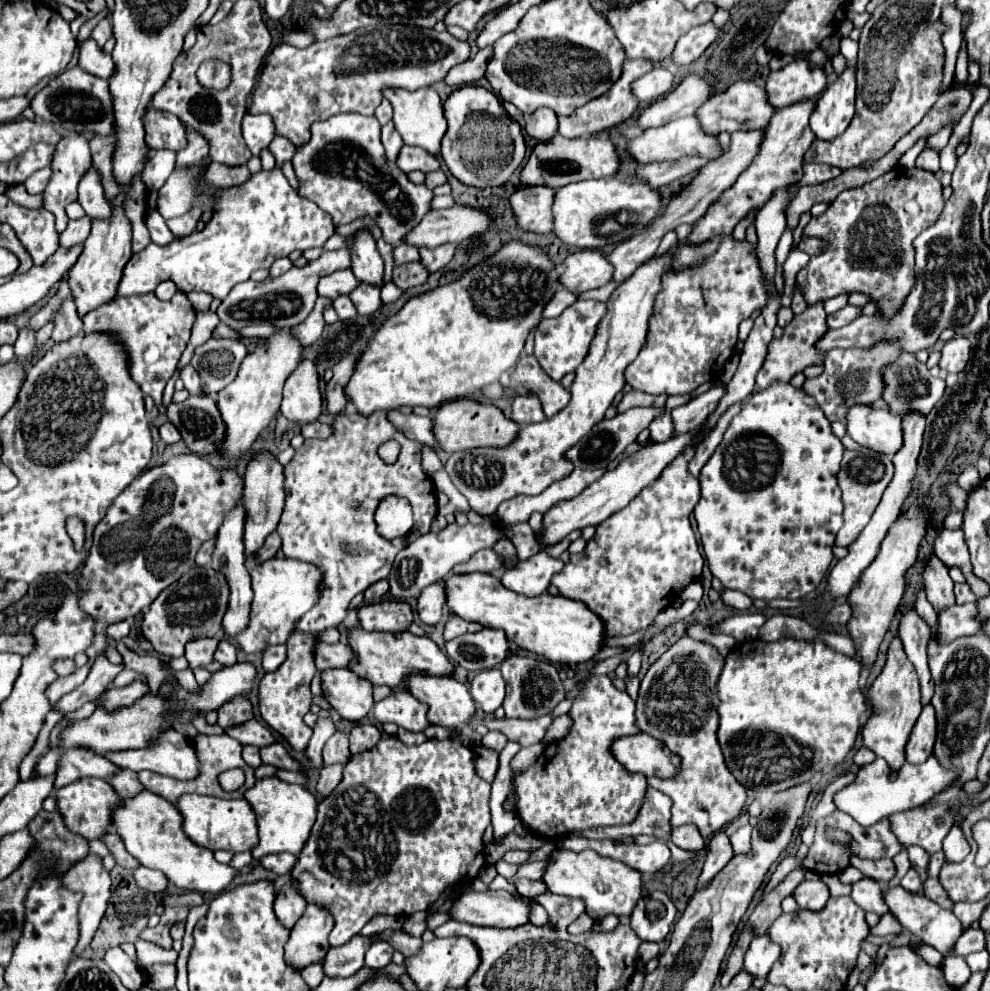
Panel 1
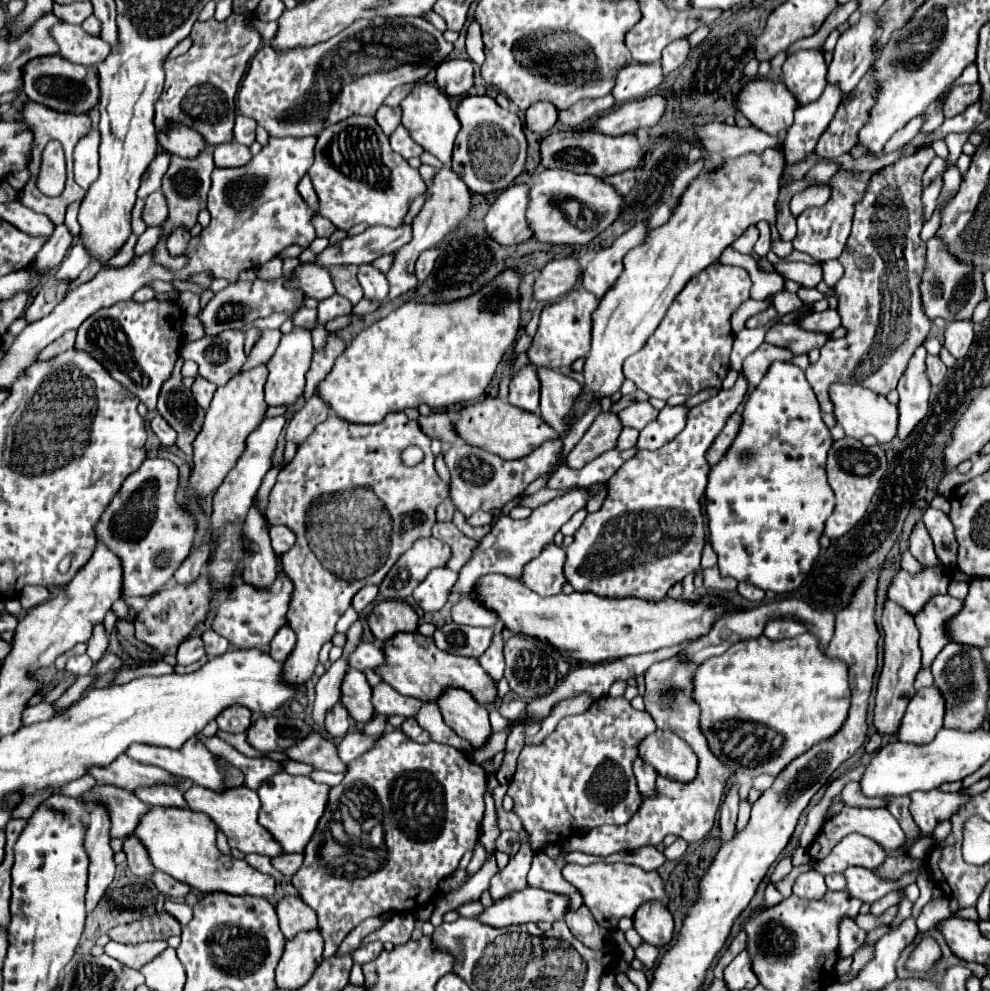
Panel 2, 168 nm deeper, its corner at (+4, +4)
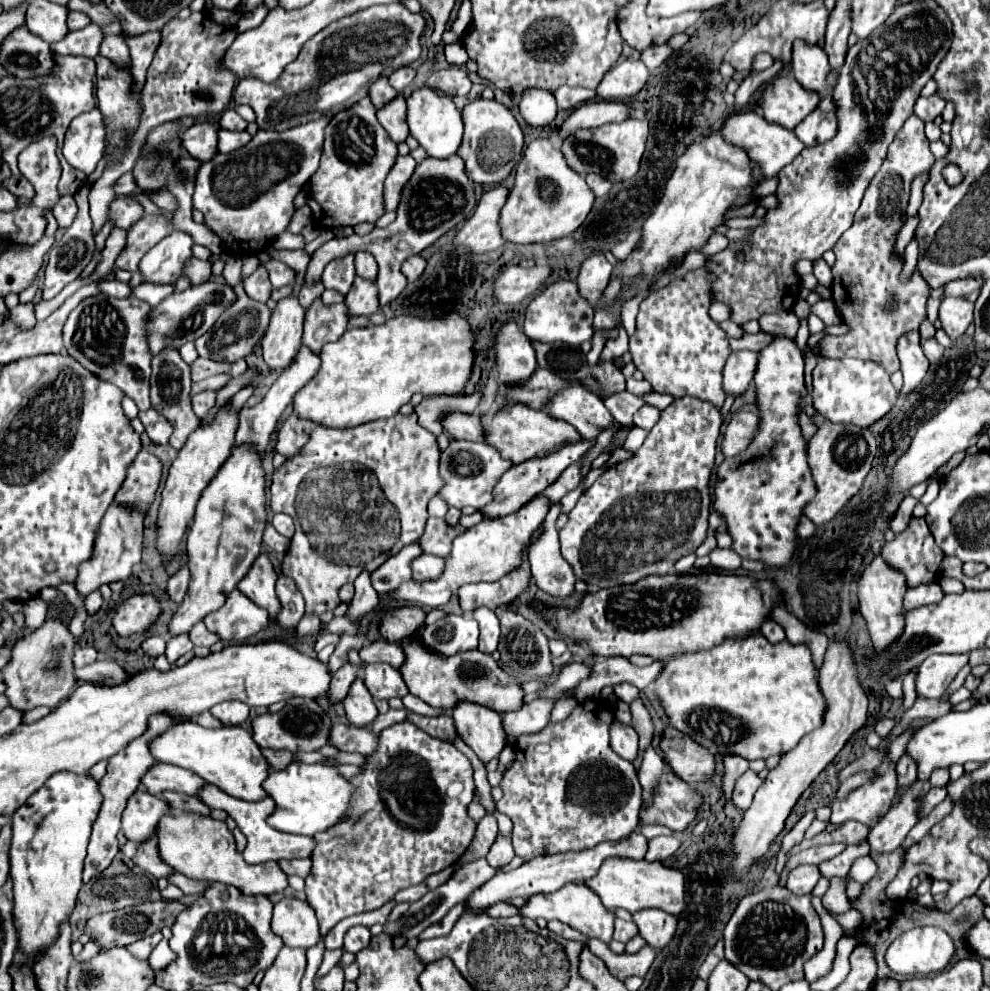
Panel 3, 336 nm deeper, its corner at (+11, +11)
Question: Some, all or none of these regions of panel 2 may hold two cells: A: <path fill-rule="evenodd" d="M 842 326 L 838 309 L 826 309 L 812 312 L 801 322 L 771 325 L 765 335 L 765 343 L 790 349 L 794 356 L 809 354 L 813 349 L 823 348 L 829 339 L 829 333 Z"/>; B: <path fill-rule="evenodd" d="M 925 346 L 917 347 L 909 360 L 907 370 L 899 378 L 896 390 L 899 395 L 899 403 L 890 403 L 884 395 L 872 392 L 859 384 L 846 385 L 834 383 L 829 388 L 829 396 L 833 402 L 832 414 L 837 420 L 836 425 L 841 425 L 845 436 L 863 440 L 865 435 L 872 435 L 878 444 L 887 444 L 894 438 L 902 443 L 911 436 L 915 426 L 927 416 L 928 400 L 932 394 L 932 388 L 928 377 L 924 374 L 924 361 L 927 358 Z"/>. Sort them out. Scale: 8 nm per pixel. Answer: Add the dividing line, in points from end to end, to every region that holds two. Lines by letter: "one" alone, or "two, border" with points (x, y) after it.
A: two, border (798, 322), (802, 328), (807, 330), (828, 333)
B: two, border (897, 405), (897, 421), (896, 437)

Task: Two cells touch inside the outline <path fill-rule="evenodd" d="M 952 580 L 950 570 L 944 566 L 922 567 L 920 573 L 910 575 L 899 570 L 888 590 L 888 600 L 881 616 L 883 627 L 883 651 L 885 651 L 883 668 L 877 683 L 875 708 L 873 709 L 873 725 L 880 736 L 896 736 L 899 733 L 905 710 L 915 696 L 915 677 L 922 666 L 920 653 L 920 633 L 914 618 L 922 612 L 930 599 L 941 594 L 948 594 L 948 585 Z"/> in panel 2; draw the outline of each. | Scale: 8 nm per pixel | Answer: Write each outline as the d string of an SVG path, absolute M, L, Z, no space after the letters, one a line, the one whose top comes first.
M944 566L922 567L915 575L899 570L889 587L888 600L915 618L930 599L948 594L951 580L951 571Z
M887 600L881 616L883 627L883 651L885 651L883 668L877 683L875 708L873 709L873 725L880 736L896 736L899 733L905 710L915 696L915 677L922 666L920 653L920 633L914 623L914 617L904 612L899 605Z

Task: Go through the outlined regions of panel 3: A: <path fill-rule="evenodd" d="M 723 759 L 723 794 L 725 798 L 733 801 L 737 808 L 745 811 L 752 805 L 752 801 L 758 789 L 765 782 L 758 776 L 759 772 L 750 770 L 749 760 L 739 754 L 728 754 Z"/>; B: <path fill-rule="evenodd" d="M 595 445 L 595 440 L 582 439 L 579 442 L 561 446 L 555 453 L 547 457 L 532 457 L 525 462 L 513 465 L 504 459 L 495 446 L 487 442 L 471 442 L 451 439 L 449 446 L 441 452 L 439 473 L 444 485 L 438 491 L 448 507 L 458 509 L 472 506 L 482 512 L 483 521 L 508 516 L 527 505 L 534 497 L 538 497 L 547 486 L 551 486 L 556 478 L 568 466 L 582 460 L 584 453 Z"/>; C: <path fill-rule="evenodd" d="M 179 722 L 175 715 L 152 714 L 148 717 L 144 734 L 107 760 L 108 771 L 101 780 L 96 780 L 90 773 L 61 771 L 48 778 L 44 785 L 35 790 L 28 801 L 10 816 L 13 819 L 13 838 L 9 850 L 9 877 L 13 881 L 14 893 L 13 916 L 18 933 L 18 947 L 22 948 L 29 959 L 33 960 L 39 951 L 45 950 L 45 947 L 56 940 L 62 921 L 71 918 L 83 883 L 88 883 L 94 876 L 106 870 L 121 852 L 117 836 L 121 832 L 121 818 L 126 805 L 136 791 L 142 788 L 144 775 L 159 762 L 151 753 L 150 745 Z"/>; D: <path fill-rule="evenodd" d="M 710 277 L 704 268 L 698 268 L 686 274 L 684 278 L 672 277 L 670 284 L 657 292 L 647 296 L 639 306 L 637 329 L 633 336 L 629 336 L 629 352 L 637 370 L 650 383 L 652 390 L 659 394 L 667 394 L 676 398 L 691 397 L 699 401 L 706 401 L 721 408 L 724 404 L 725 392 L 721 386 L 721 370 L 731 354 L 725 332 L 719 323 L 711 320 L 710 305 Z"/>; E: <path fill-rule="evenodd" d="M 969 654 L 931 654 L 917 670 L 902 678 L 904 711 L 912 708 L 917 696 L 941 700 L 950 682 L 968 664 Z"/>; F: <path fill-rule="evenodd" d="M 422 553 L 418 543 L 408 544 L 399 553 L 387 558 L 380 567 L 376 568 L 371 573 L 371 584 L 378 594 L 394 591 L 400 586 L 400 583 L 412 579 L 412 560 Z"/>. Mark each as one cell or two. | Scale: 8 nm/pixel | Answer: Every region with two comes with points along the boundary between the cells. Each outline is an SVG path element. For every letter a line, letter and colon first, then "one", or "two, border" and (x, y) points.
A: two, border (749, 769), (733, 783), (730, 799)
B: two, border (513, 465), (497, 480), (492, 488), (490, 500), (480, 510)
C: two, border (99, 781), (98, 786), (102, 800), (86, 846), (86, 854), (82, 866), (83, 882)
D: one
E: two, border (917, 670), (914, 680), (915, 691), (918, 695)
F: one

